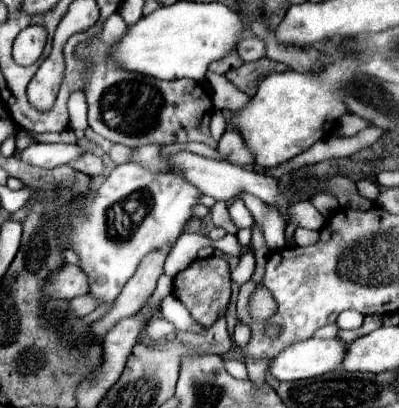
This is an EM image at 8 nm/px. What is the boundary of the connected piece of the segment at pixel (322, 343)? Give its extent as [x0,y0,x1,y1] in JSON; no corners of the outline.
[268,339,346,381]

